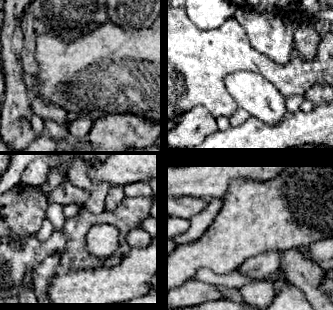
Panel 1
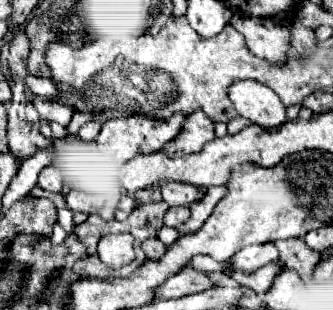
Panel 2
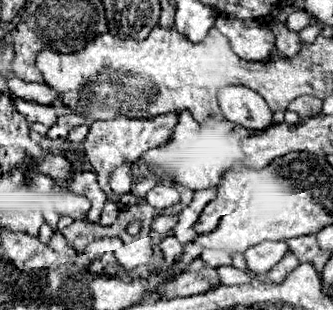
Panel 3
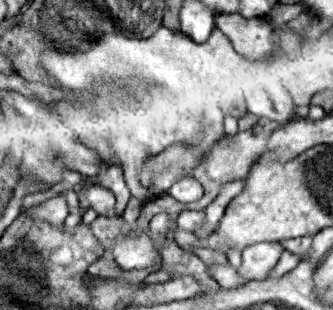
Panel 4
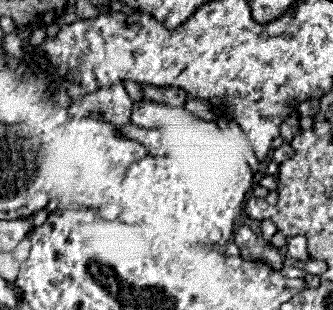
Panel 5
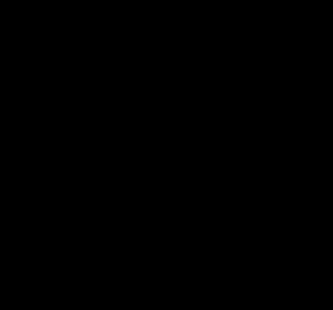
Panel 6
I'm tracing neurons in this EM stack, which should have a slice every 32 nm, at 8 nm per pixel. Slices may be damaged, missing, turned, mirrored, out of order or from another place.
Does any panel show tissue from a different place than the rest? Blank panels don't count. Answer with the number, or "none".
5

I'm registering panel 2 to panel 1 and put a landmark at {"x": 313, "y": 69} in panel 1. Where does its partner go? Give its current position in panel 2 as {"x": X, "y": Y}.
{"x": 312, "y": 76}

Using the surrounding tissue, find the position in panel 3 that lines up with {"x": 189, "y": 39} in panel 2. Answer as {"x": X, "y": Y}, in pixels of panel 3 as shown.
{"x": 175, "y": 43}

